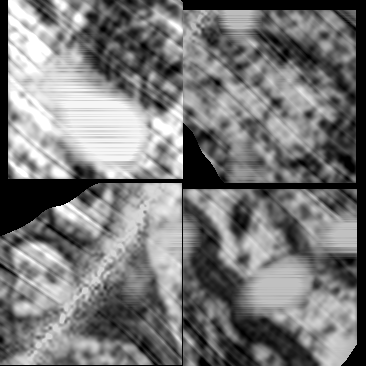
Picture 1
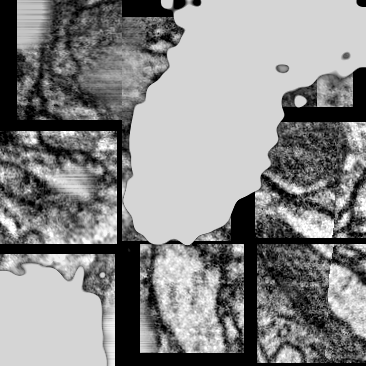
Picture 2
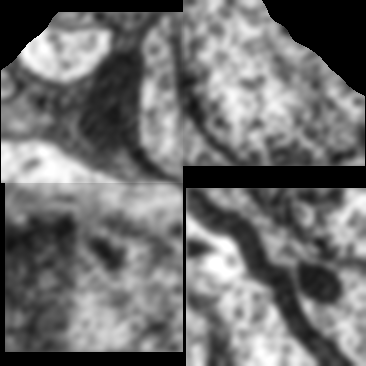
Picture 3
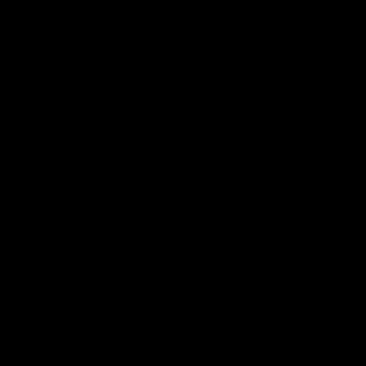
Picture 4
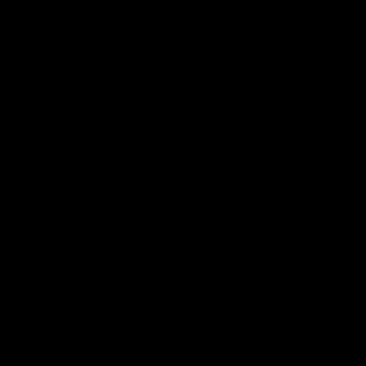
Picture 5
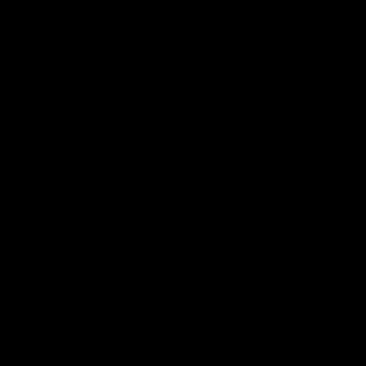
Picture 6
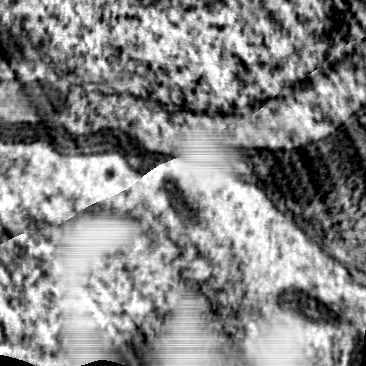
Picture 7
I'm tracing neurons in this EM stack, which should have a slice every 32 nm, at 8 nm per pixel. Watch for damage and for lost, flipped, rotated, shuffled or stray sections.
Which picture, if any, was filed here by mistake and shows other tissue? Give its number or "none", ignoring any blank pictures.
2

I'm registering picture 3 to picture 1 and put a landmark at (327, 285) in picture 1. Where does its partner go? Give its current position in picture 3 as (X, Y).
(241, 346)

